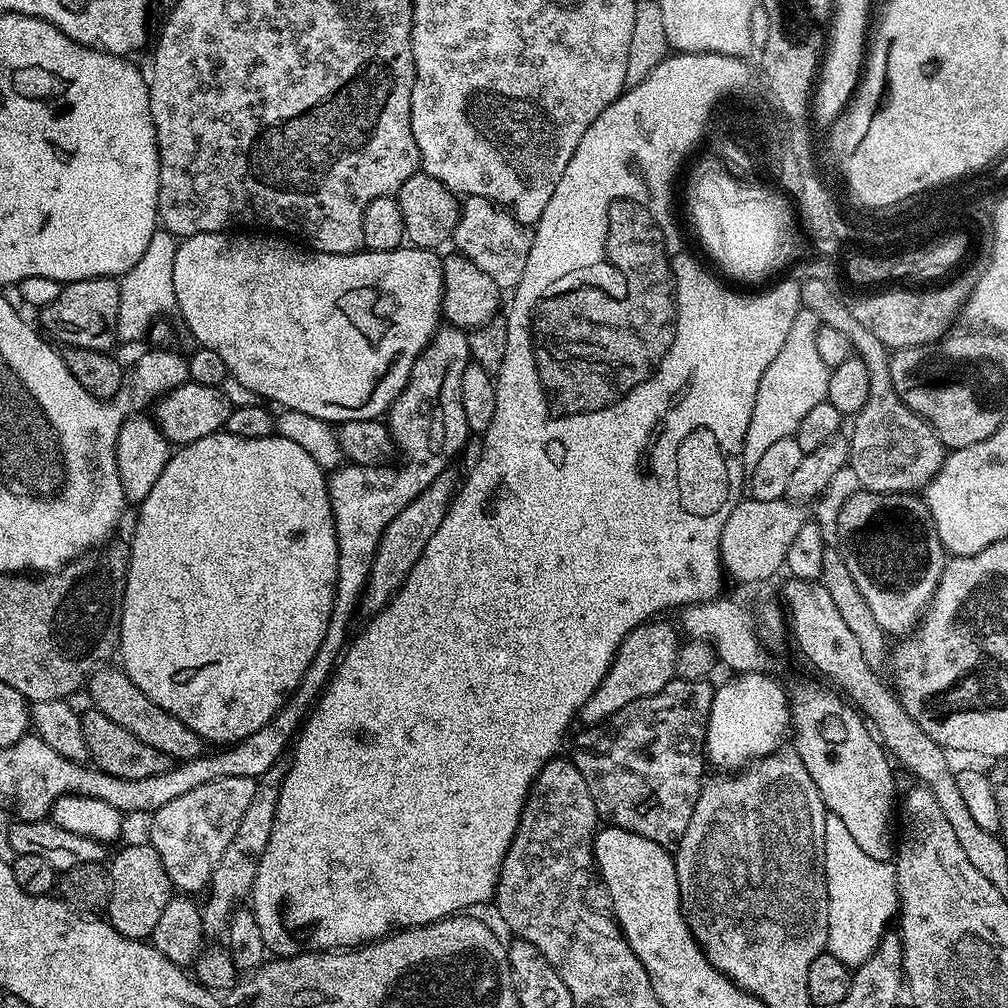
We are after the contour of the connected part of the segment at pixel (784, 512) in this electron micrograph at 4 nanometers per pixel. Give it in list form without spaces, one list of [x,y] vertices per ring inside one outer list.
[[[751,498],[741,499],[739,504],[730,510],[730,518],[726,518],[726,526],[722,526],[720,539],[720,562],[729,577],[732,576],[740,584],[756,584],[759,580],[768,580],[776,571],[785,567],[786,550],[790,550],[790,542],[794,542],[798,530],[809,523],[810,516],[803,512],[803,507],[790,506],[787,499],[762,502]]]

